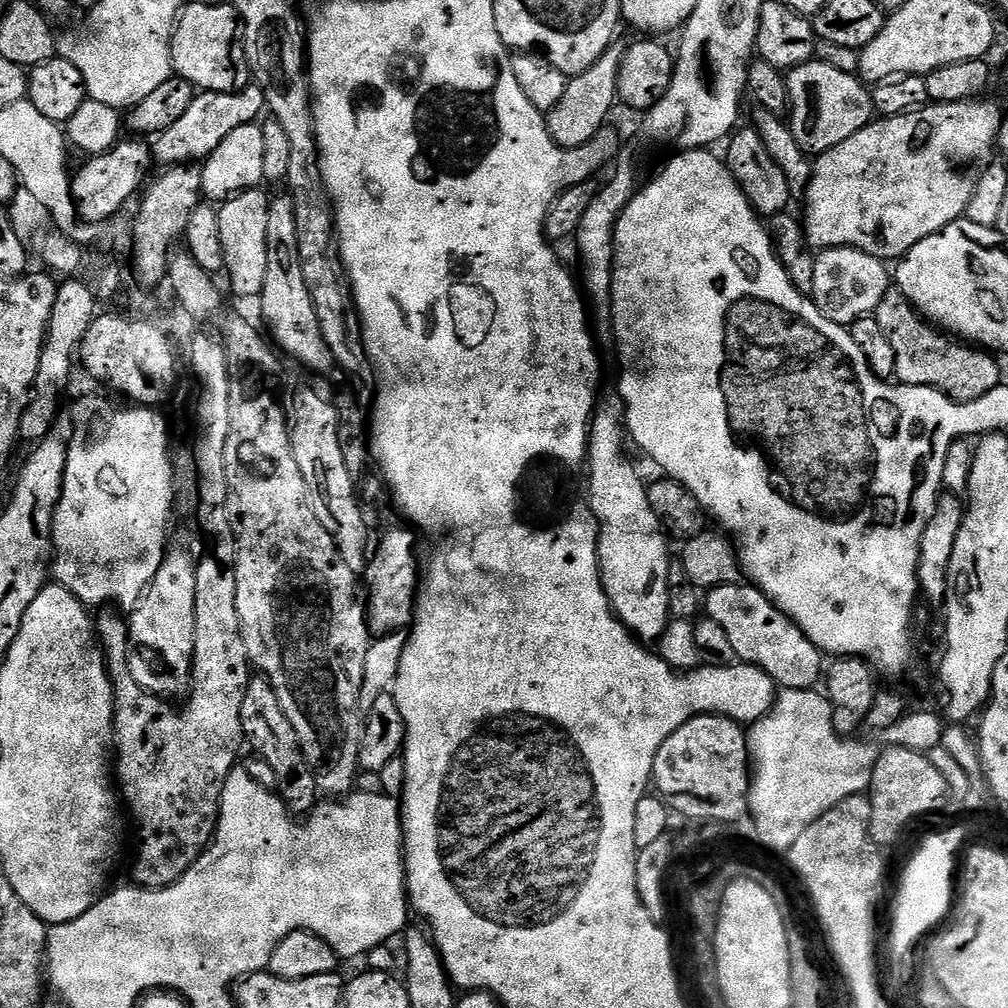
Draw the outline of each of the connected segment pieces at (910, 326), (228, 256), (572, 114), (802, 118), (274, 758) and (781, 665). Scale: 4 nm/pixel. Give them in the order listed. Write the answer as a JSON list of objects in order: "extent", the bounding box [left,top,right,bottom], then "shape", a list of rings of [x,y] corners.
[{"extent":[874,290,1001,404],"shape":[[[889,290],[876,307],[874,315],[894,350],[895,379],[899,383],[942,392],[947,399],[962,404],[974,402],[982,398],[982,394],[990,394],[995,388],[1001,387],[1000,364],[996,361],[999,359],[991,351],[981,350],[945,334],[921,316],[899,290]]]},{"extent":[218,187,269,297],"shape":[[[259,187],[248,188],[219,205],[218,227],[222,229],[224,272],[240,296],[259,297],[266,282],[266,225],[269,193]]]},{"extent":[546,42,625,148],"shape":[[[614,42],[590,66],[590,70],[582,70],[582,74],[571,77],[566,86],[566,94],[562,94],[558,106],[554,106],[546,113],[550,138],[559,148],[581,148],[589,144],[598,135],[601,128],[609,123],[608,115],[612,107],[617,107],[618,70],[622,66],[625,45]]]},{"extent":[786,58,874,154],"shape":[[[813,58],[806,63],[791,69],[786,76],[788,82],[788,111],[787,123],[790,125],[794,138],[798,138],[798,146],[809,154],[819,154],[838,146],[838,142],[846,142],[846,138],[858,134],[874,119],[872,93],[869,85],[861,80],[859,75],[834,70],[825,60]]]},{"extent":[240,674,318,818],"shape":[[[259,674],[249,679],[248,688],[244,691],[240,721],[247,747],[249,744],[253,748],[251,751],[257,757],[265,759],[277,775],[275,787],[288,811],[300,818],[307,817],[318,803],[318,789],[312,776],[312,767],[306,762],[304,752],[294,734],[294,726],[290,726],[290,718],[282,714],[278,694],[274,694],[270,682]]]},{"extent":[706,582,826,690],"shape":[[[741,582],[707,589],[706,616],[707,619],[718,622],[722,630],[726,630],[726,635],[734,646],[737,661],[761,668],[781,689],[812,690],[817,687],[819,680],[821,683],[826,660],[824,664],[816,641],[810,639],[808,633],[803,632],[800,625],[795,624],[782,608],[776,607],[759,587]]]}]

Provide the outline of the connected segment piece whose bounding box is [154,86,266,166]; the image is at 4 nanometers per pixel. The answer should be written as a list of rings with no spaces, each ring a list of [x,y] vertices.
[[[255,86],[243,88],[241,92],[201,91],[194,102],[190,102],[186,114],[178,118],[178,122],[155,137],[155,163],[160,166],[175,166],[203,161],[214,150],[218,150],[218,146],[222,146],[222,138],[226,138],[226,134],[238,130],[238,126],[243,124],[257,123],[265,112],[264,91]]]

